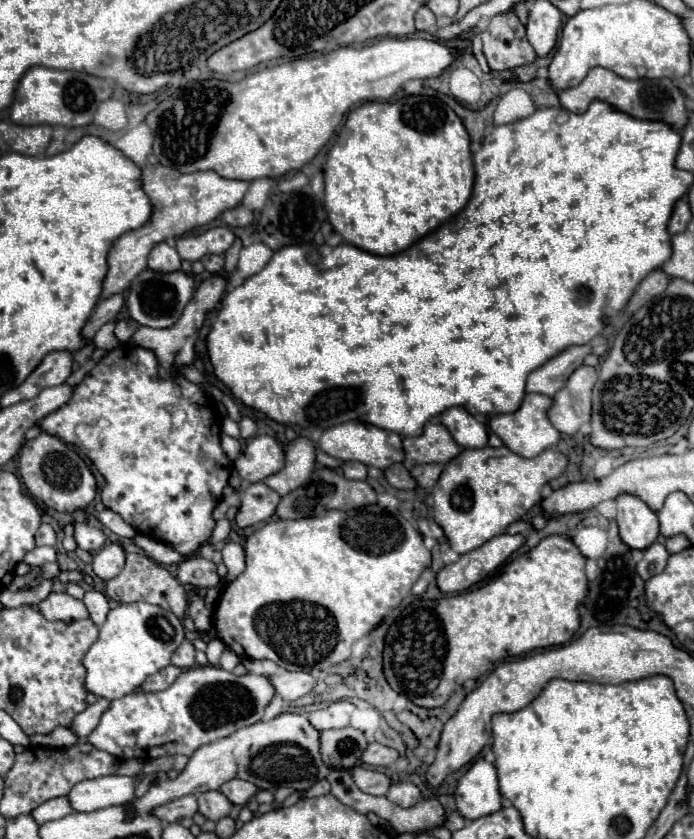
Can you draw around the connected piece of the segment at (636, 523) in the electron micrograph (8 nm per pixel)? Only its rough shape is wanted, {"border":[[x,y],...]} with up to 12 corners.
{"border":[[634,494],[616,498],[620,538],[634,550],[658,536],[658,518]]}

